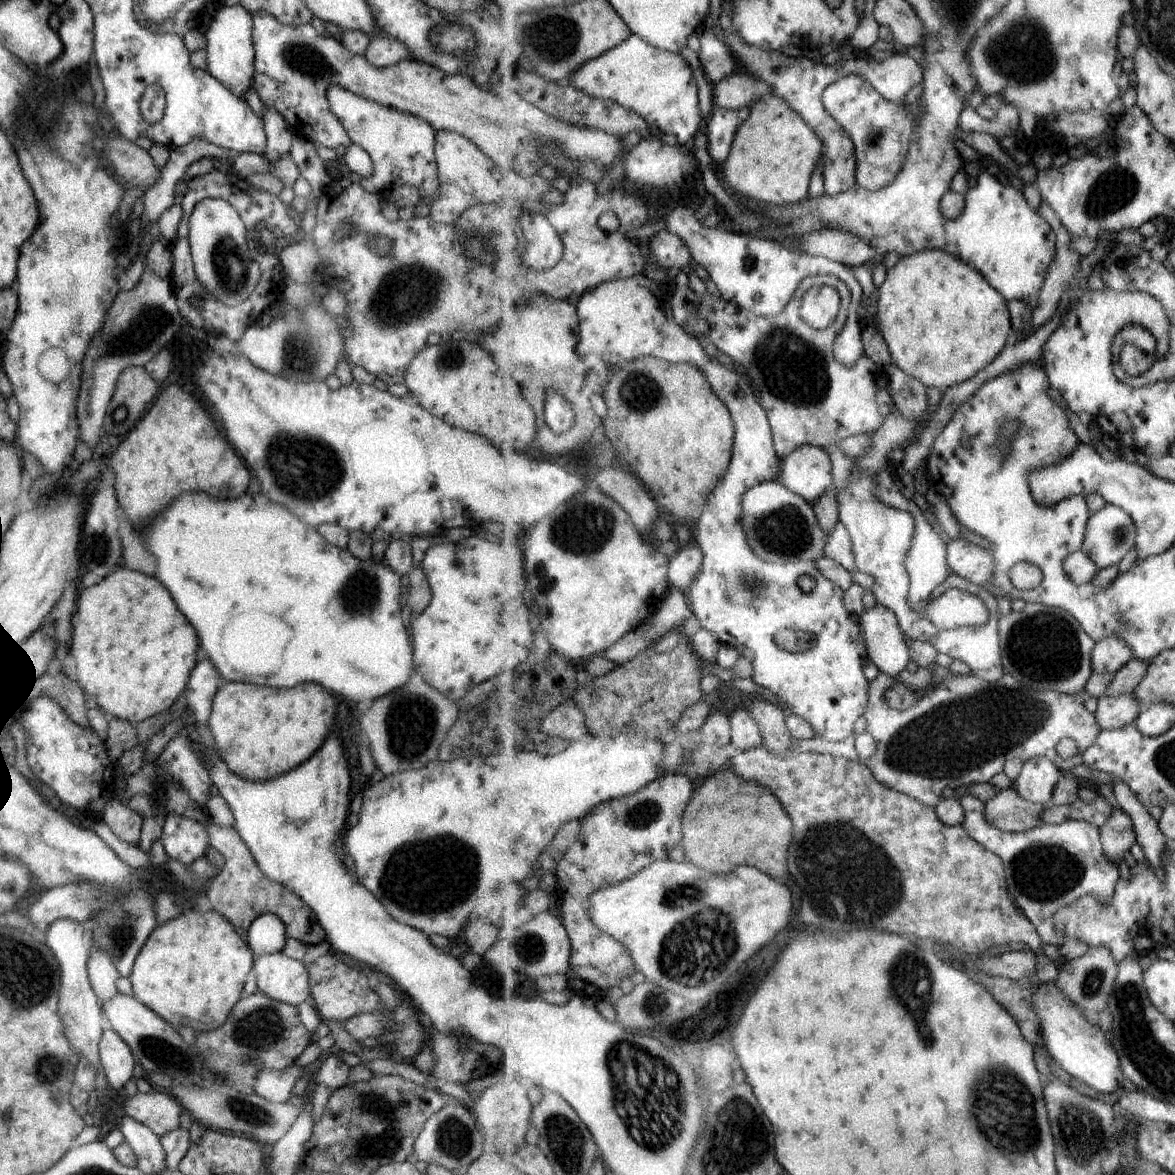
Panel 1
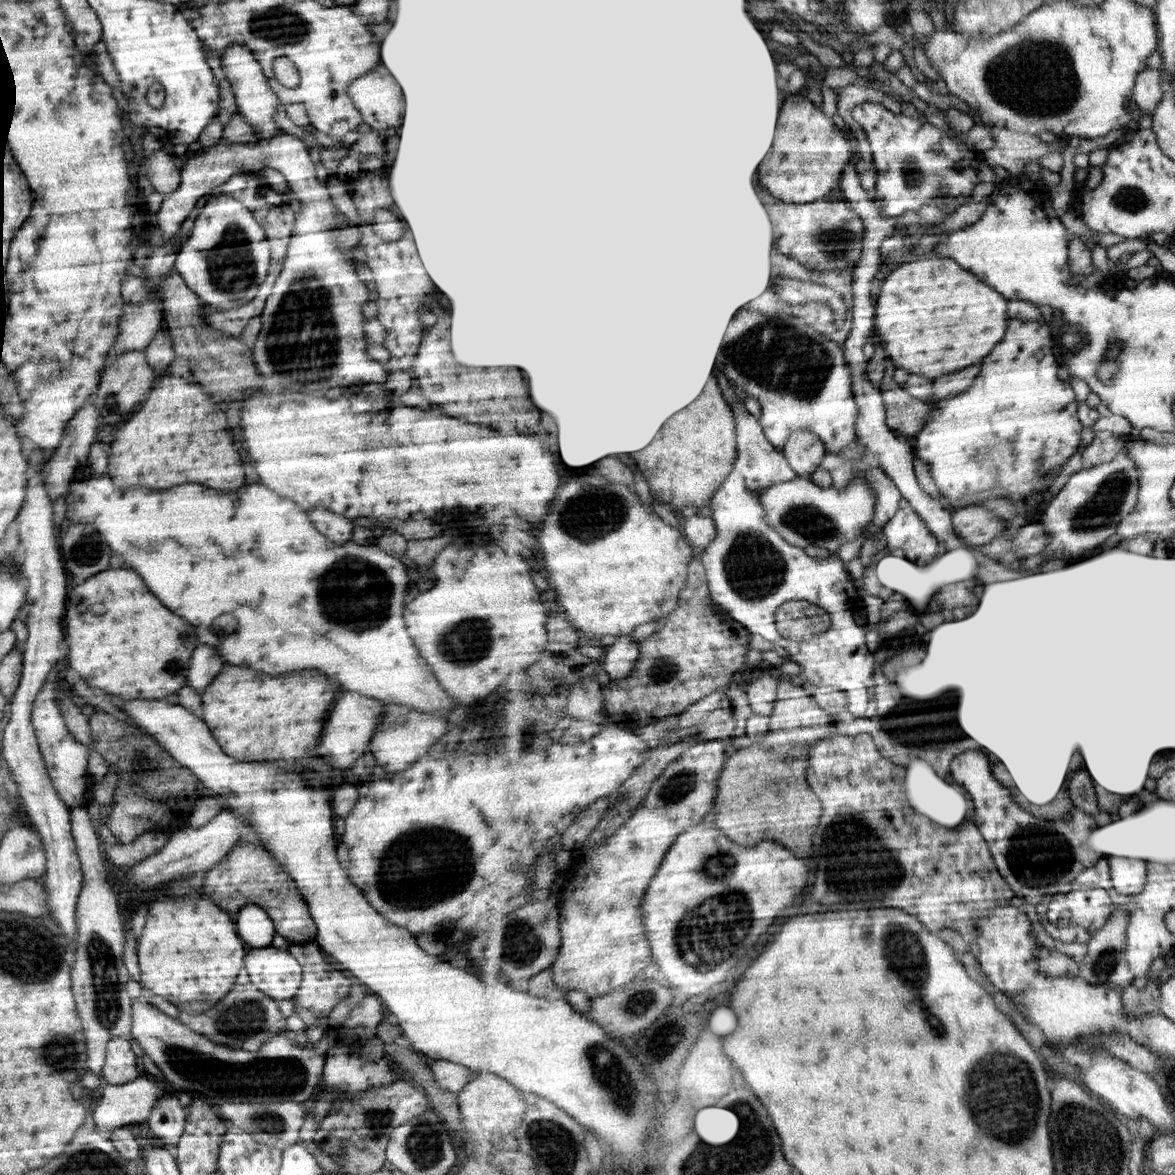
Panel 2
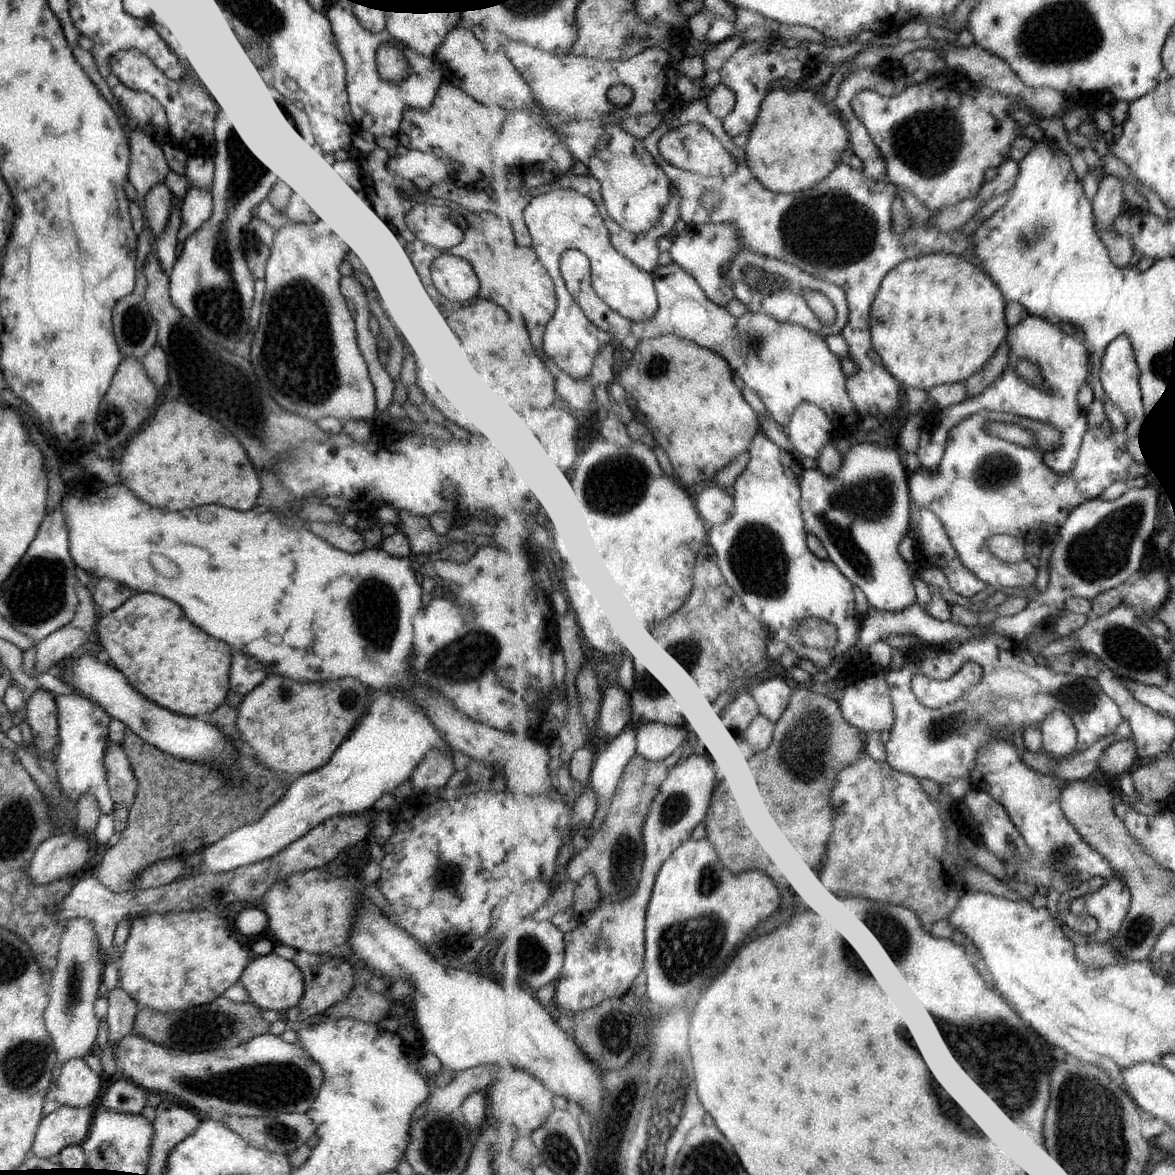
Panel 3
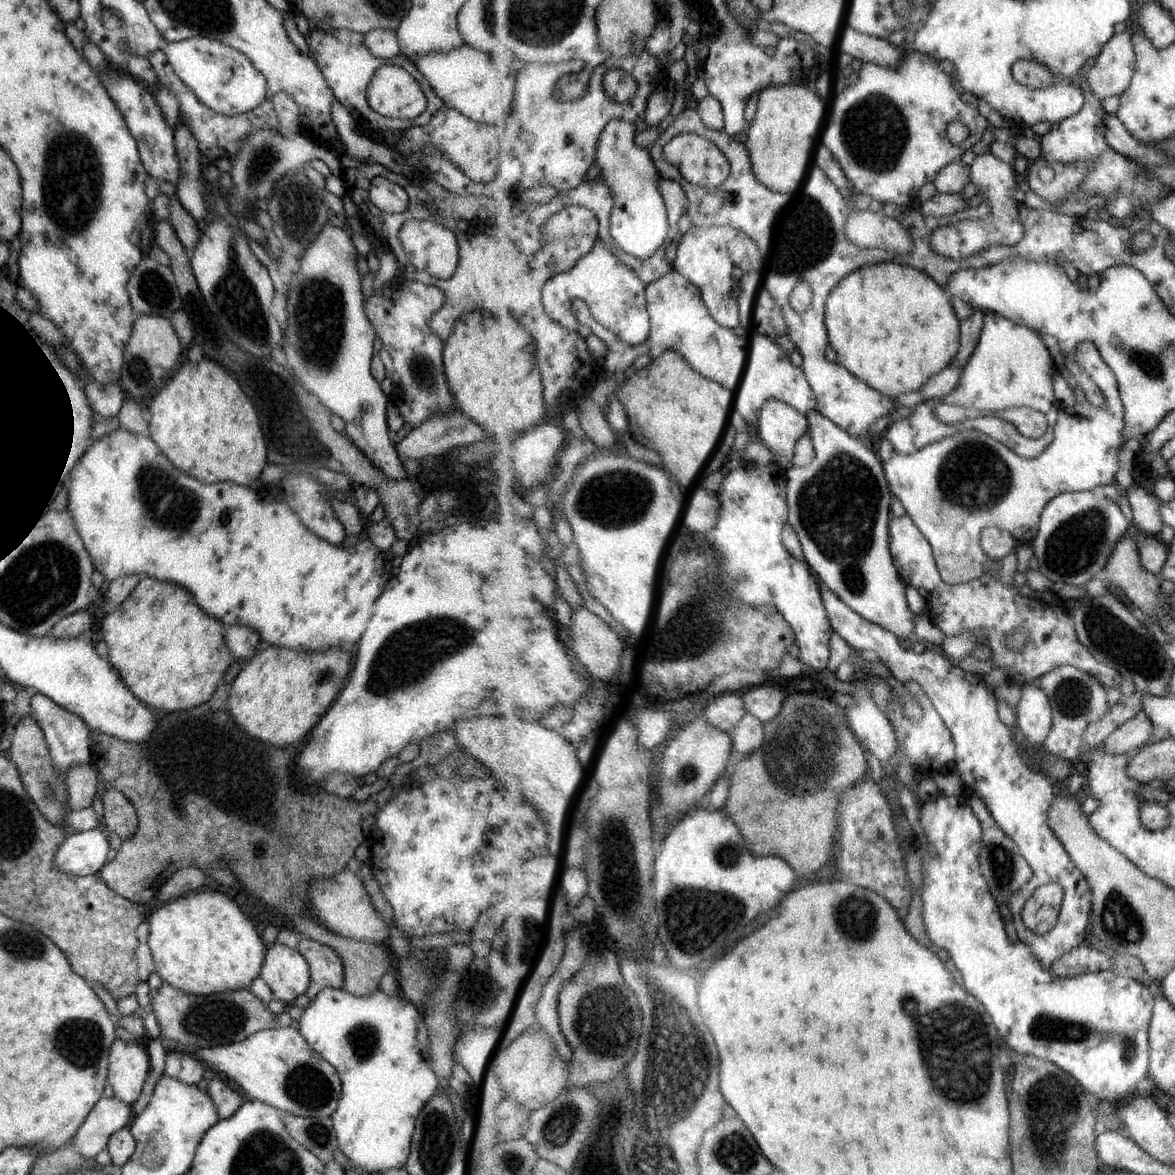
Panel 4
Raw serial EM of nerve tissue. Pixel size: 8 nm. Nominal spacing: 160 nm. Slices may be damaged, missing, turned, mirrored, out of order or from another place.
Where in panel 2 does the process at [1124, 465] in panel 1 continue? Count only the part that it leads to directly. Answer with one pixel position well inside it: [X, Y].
[1162, 464]

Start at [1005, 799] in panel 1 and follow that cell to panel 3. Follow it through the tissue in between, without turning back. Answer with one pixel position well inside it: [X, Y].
[1158, 900]

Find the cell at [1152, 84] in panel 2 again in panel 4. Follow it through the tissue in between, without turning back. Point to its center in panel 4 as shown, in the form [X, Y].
[1111, 76]

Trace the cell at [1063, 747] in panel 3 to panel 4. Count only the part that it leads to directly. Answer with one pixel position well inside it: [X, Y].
[1035, 711]

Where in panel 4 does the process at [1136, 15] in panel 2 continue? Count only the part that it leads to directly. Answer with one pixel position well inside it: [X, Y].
[981, 31]

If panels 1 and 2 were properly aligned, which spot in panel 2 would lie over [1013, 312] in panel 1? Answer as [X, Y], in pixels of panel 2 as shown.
[1018, 307]

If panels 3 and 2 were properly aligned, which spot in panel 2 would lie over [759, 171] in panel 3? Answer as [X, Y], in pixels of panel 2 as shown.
[775, 171]

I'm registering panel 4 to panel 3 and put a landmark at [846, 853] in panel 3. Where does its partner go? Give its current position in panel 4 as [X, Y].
[838, 857]

